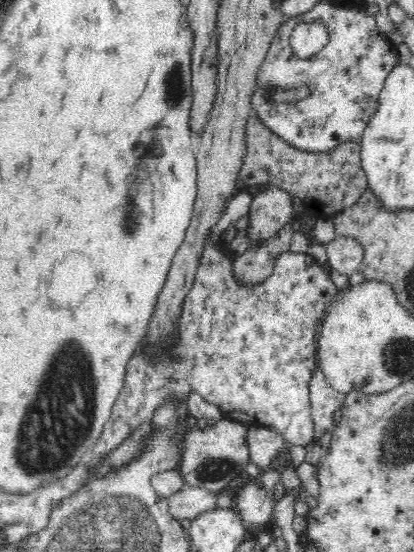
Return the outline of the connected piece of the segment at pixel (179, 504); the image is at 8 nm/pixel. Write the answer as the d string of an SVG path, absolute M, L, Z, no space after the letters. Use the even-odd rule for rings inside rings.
M186 486L164 498L168 513L175 520L194 519L199 512L216 508L218 494L201 487Z

